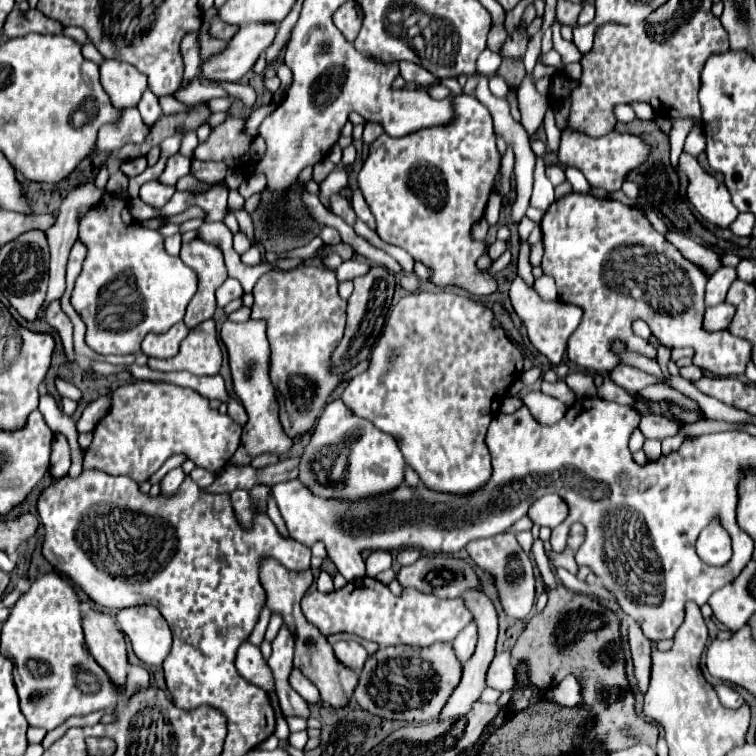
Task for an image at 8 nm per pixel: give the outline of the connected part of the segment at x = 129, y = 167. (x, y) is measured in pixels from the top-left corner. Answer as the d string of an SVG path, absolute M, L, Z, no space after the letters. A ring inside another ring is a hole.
M138 157L130 161L126 161L121 165L121 170L129 178L141 174L148 167L145 157Z

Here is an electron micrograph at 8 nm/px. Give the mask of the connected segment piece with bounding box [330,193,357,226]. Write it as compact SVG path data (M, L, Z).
M335 193L330 198L331 211L341 217L348 225L353 226L357 216L354 213L349 201L343 197L339 197L338 193Z

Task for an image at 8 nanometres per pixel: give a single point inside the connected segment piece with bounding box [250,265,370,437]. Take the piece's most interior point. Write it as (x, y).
(305, 317)

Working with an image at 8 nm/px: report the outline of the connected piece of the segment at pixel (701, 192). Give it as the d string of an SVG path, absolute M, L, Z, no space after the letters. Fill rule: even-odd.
M683 152L678 169L688 175L688 199L694 209L710 223L718 227L728 227L736 217L738 209L730 201L730 193L722 181L706 173L696 157Z

